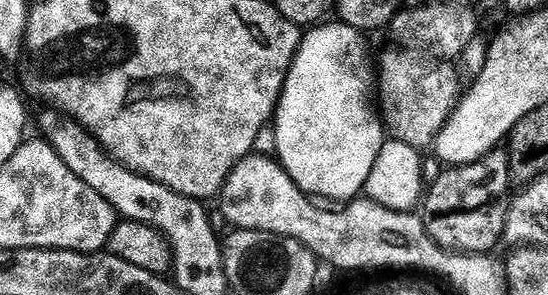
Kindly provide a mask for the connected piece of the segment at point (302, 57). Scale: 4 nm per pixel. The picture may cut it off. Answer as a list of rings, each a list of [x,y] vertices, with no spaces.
[[[318,24],[302,36],[293,65],[285,76],[285,86],[275,114],[278,139],[275,157],[302,193],[318,193],[321,197],[345,203],[364,190],[380,156],[380,149],[387,140],[387,130],[375,112],[374,102],[373,105],[369,102],[369,88],[375,85],[375,61],[369,58],[369,49],[361,42],[364,41],[362,34],[350,25],[329,24]]]

